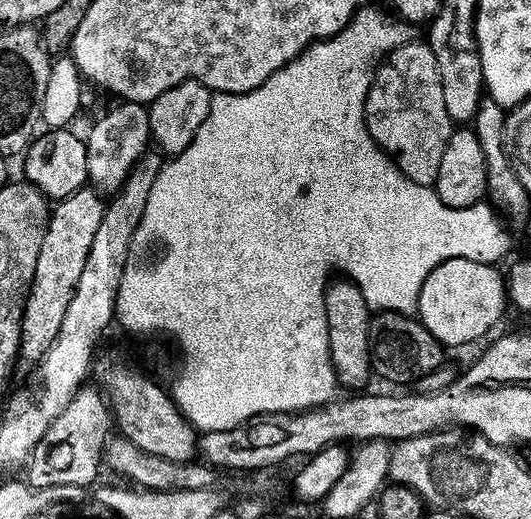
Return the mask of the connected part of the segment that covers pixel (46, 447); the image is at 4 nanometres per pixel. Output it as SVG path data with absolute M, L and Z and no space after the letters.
M82 388L67 408L47 428L47 432L29 453L27 482L34 490L56 486L88 487L103 462L103 449L111 434L111 415L100 389Z

